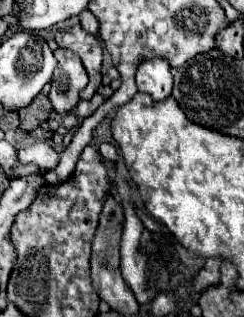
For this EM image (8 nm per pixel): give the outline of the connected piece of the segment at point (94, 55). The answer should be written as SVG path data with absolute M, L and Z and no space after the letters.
M76 24L72 28L56 32L56 42L60 44L60 48L72 50L82 58L82 64L90 76L90 82L80 92L80 100L90 100L96 94L98 86L102 84L102 78L100 78L102 44L100 44L100 40L96 36L88 34L80 24Z

